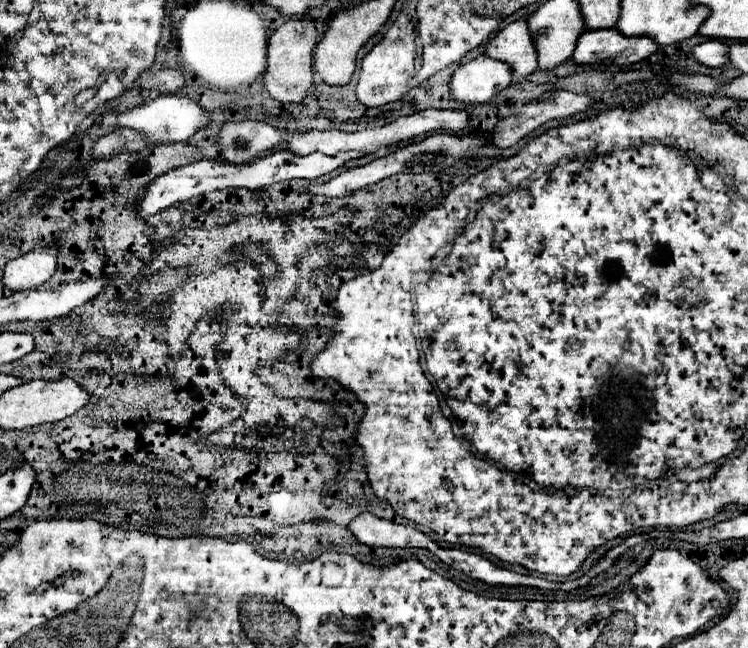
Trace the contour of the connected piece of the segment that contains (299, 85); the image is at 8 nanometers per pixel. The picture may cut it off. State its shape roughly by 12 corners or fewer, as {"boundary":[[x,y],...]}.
{"boundary":[[289,20],[273,32],[263,82],[301,102],[313,80],[317,28]]}

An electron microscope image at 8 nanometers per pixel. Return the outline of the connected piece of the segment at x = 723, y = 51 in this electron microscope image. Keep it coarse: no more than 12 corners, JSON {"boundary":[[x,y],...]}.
{"boundary":[[705,40],[693,48],[693,58],[709,68],[729,62],[729,46]]}

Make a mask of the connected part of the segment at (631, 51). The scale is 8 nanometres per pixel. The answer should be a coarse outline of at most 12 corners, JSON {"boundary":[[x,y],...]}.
{"boundary":[[585,30],[575,64],[635,64],[657,50],[651,38]]}

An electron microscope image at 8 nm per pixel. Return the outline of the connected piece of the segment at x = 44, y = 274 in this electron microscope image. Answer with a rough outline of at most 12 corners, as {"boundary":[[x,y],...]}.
{"boundary":[[57,248],[7,262],[3,284],[33,290],[57,266]]}

